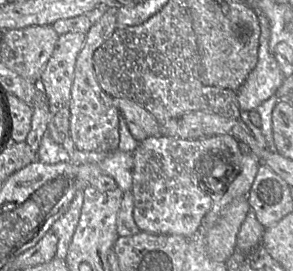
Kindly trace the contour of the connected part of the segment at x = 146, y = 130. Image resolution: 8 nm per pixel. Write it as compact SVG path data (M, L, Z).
M115 97L113 103L136 140L141 142L148 137L161 136L160 122L146 109L123 98Z

